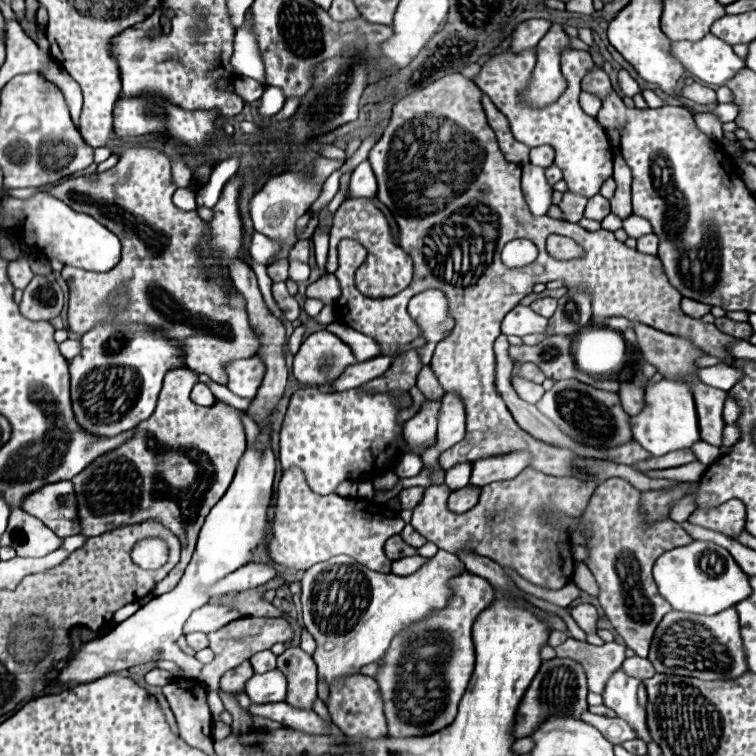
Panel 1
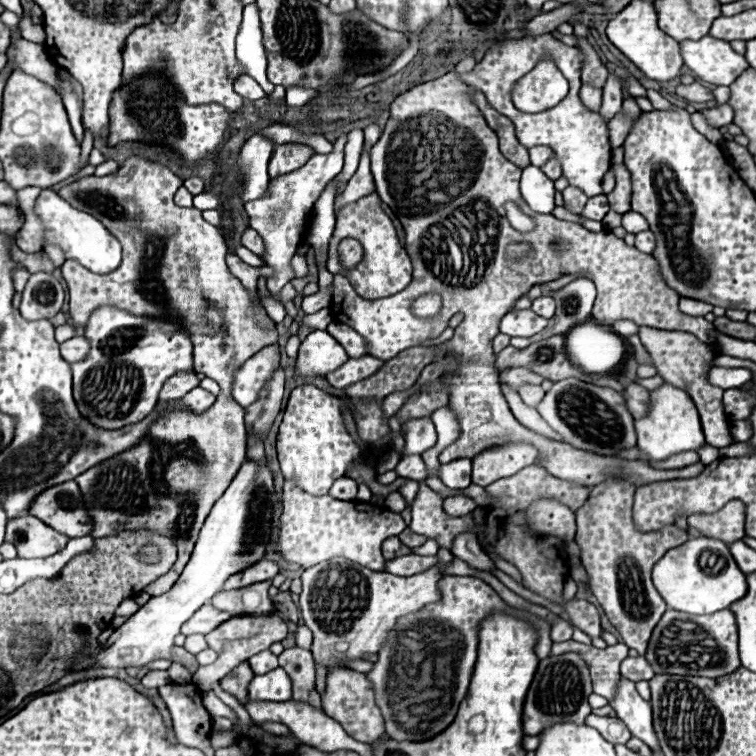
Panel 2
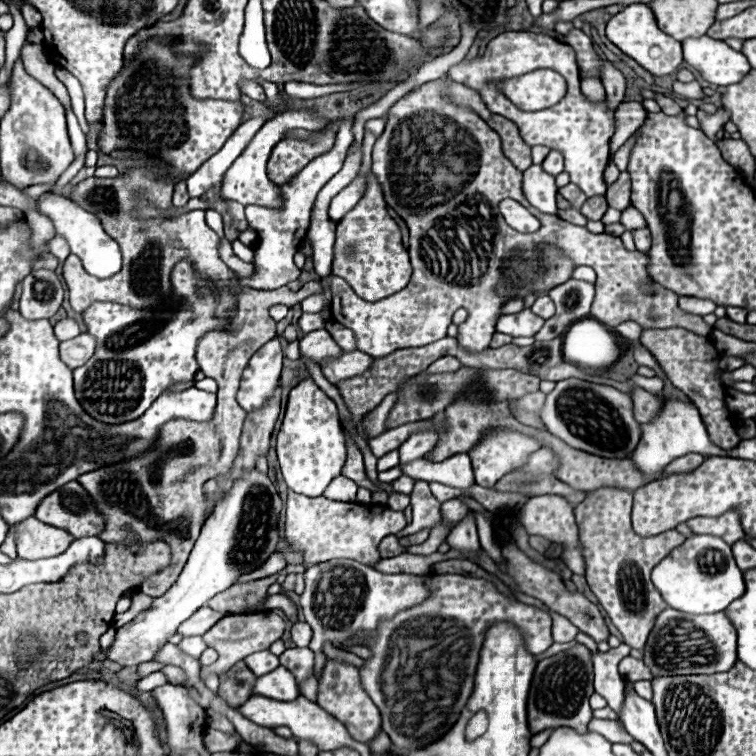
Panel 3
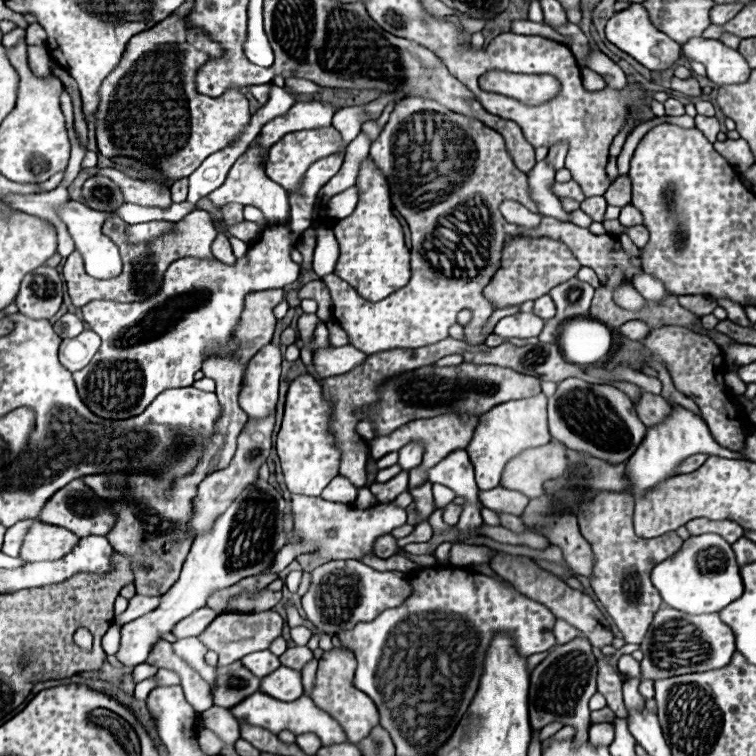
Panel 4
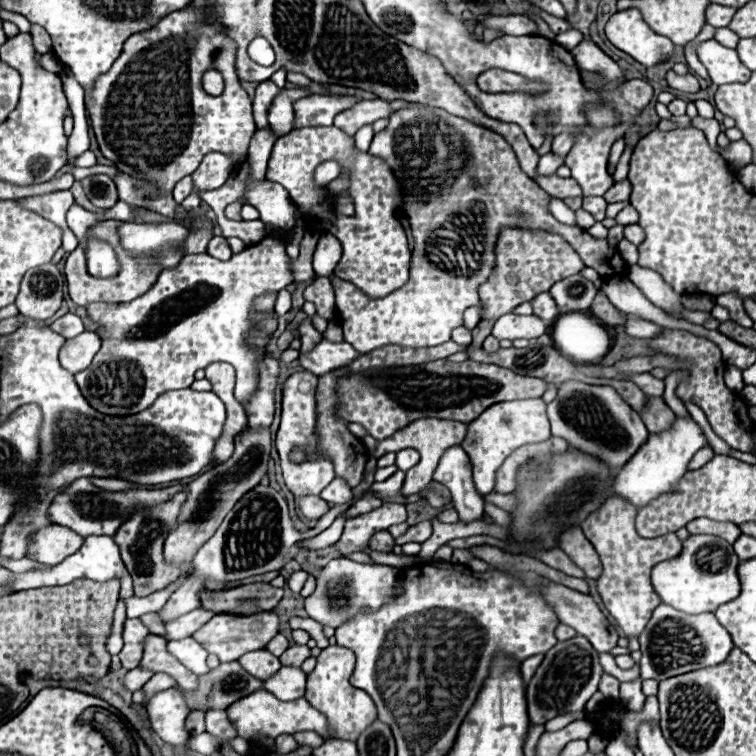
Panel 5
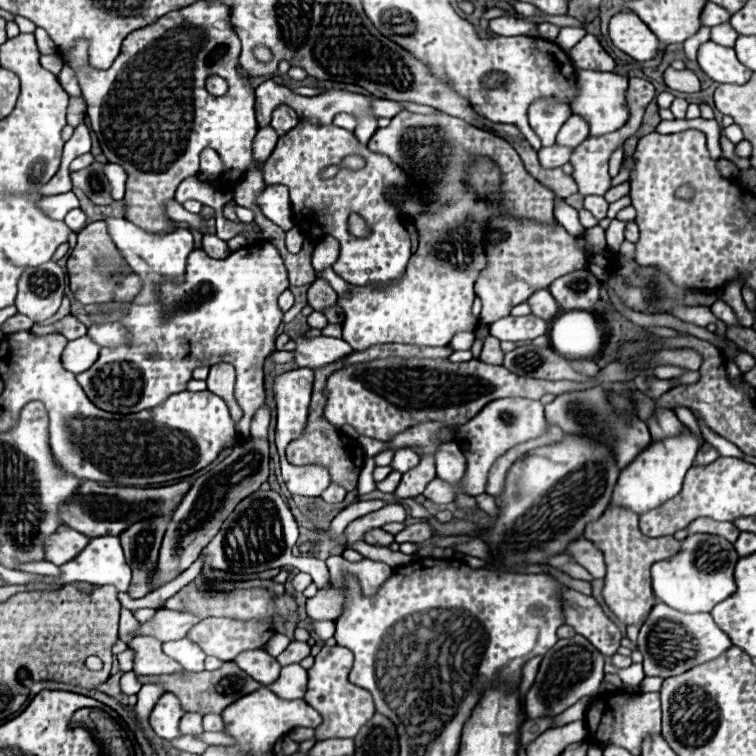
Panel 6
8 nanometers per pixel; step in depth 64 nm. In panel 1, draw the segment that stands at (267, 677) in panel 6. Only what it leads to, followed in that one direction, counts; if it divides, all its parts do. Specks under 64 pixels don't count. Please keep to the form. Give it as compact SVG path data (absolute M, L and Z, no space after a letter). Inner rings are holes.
M262 650L250 658L250 664L256 674L264 674L276 668L276 656L270 650Z

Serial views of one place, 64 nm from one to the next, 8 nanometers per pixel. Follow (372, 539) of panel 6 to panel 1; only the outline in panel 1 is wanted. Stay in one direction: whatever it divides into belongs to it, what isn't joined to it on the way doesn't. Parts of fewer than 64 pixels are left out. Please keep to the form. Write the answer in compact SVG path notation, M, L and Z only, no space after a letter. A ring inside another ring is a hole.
M392 536L386 544L384 544L384 552L390 560L398 560L398 558L404 558L404 556L414 556L418 554L416 548L412 546L406 546L406 542L402 542L400 536Z

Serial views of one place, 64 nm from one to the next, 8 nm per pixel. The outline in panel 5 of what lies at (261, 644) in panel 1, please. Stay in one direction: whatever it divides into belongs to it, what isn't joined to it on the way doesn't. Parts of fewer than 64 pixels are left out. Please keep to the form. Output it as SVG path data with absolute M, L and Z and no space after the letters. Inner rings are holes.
M274 612L254 614L254 618L238 618L238 616L230 616L230 614L216 614L200 630L196 630L192 634L192 638L198 640L210 654L216 654L220 658L220 662L234 662L246 652L266 648L266 644L278 634L278 624L280 624L280 620Z

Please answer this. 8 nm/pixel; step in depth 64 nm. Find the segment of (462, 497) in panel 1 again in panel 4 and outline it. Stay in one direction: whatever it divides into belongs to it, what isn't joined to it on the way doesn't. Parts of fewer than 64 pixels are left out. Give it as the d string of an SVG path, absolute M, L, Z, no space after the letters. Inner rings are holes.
M452 502L452 504L448 504L448 506L444 508L442 518L444 518L444 522L446 522L448 526L454 526L454 524L458 522L458 518L460 518L460 512L462 512L462 508Z

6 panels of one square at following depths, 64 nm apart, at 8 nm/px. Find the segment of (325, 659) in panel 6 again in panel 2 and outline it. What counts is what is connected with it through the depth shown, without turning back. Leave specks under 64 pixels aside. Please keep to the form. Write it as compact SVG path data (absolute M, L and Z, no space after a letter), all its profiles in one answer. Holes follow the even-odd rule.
M352 668L328 670L326 690L322 694L322 708L328 716L332 716L336 722L340 722L352 738L356 738L360 742L372 744L378 738L382 738L382 734L384 734L384 720L382 720L378 706L374 704L374 692L370 690L366 676Z

